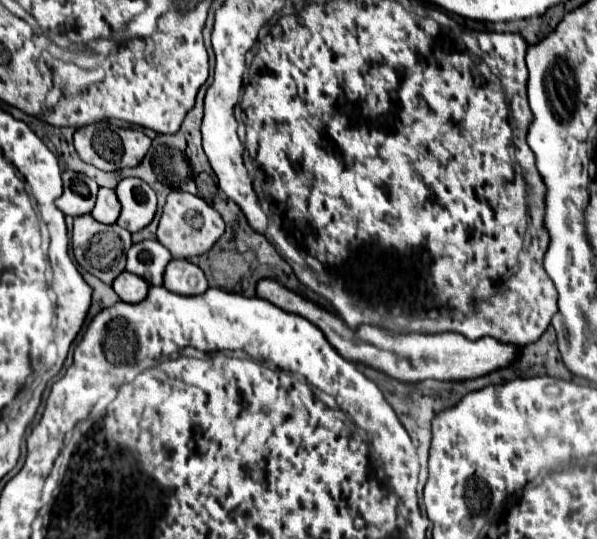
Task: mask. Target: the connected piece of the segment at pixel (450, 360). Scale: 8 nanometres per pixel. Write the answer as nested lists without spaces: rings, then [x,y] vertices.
[[[261,279],[257,283],[257,295],[271,301],[275,307],[301,315],[313,325],[317,325],[325,337],[333,343],[333,347],[349,361],[365,363],[373,369],[379,369],[399,381],[417,383],[423,379],[439,379],[439,381],[461,381],[461,379],[473,379],[483,377],[491,371],[499,371],[501,367],[513,365],[519,355],[521,347],[515,343],[501,343],[491,337],[481,337],[477,341],[465,339],[457,333],[441,333],[441,335],[421,335],[421,333],[407,333],[407,335],[395,335],[391,331],[373,327],[373,325],[361,325],[357,331],[351,331],[337,315],[331,315],[323,307],[315,305],[313,301],[289,291],[275,279]]]

